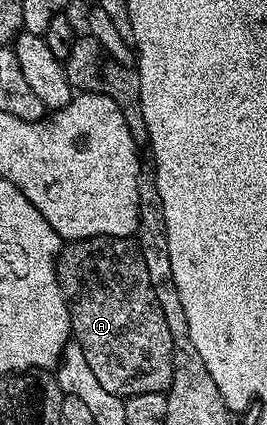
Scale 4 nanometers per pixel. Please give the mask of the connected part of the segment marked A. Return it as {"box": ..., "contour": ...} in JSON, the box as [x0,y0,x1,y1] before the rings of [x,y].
{"box":[57,238,173,400],"contour":[[[83,238],[79,242],[69,242],[57,255],[57,279],[61,285],[61,291],[65,297],[65,303],[69,306],[69,324],[72,337],[83,348],[87,362],[92,372],[98,377],[99,384],[121,399],[128,400],[136,394],[143,392],[155,392],[165,394],[169,385],[173,383],[173,337],[167,328],[167,320],[163,316],[163,308],[159,308],[159,300],[155,296],[155,288],[151,284],[151,276],[147,276],[147,264],[143,264],[141,248],[133,238]]]}

